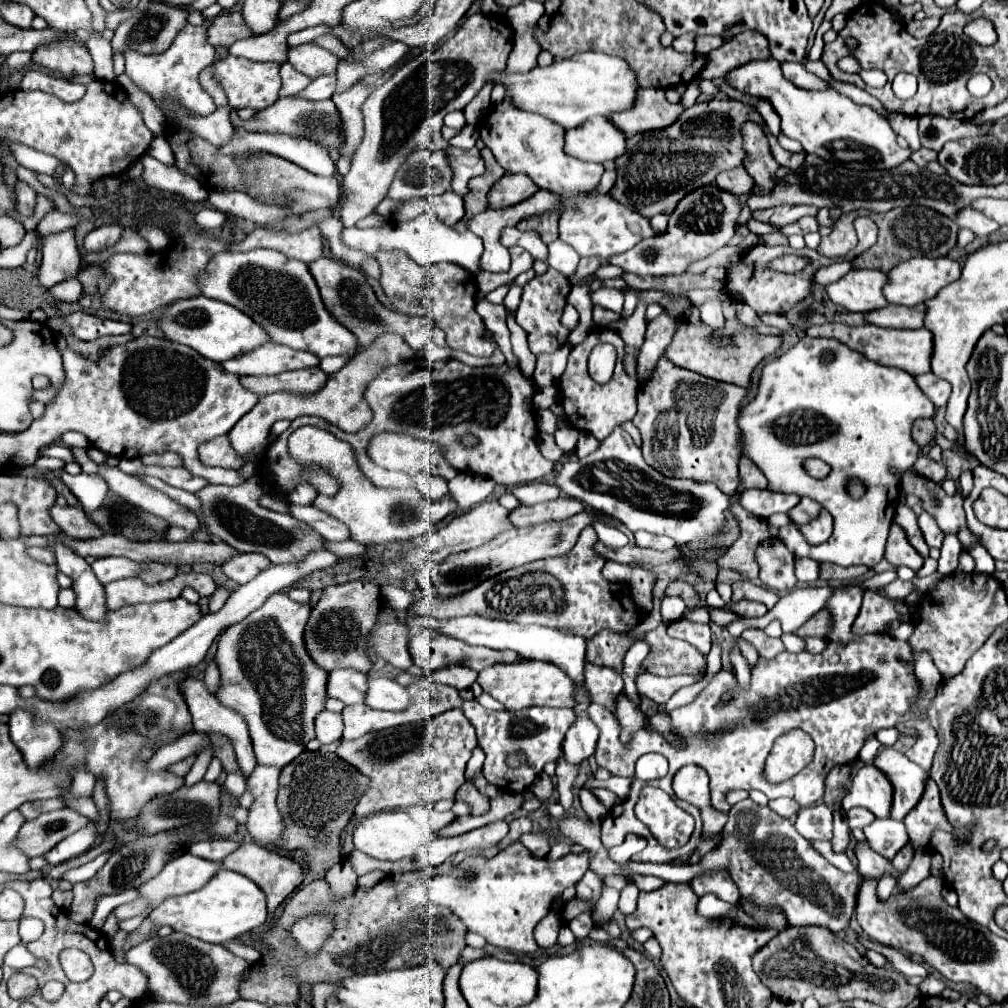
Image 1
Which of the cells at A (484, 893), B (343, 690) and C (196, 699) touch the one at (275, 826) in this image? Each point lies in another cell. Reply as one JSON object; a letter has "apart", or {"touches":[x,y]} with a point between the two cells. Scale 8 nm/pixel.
{"A":"apart","B":"apart","C":{"touches":[251,773]}}

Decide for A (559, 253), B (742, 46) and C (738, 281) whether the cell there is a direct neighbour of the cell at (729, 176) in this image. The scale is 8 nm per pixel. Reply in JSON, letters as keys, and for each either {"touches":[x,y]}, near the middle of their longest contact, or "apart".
{"A":"apart","B":"apart","C":"apart"}

